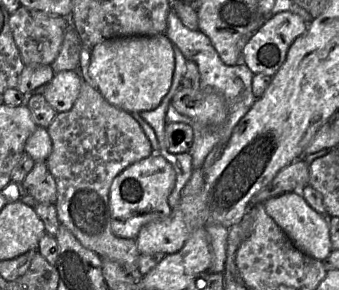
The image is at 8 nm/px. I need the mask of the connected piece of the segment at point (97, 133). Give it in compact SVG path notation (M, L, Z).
M81 79L80 93L74 106L71 108L71 110L67 112L57 113L56 117L47 128L47 132L49 133L50 138L52 140L52 152L46 162L48 166L48 173L53 175L57 186L57 199L55 206L60 224L65 226L69 231L71 231L85 248L90 249L94 251L96 254L98 254L102 260L114 261L127 270L139 270L140 253L138 252L136 240L118 237L112 231L109 207L109 194L113 180L121 172L123 172L130 165L142 159L145 159L154 153L151 143L145 135L142 127L132 117L130 113L123 111L107 102L98 90L92 88L84 79Z

